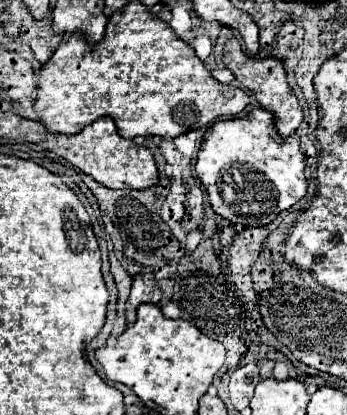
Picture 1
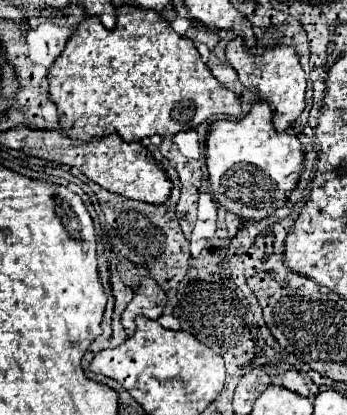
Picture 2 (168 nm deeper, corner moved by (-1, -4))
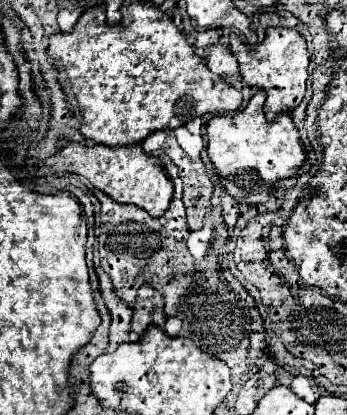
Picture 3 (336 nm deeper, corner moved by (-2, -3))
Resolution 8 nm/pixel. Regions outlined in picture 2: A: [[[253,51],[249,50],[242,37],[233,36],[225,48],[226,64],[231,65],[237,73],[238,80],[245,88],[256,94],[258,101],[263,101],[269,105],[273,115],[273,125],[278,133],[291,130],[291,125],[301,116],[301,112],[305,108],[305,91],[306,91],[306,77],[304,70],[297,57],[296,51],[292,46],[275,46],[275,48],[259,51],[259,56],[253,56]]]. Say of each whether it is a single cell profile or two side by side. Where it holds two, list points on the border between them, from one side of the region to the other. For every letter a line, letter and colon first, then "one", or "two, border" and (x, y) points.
A: one

